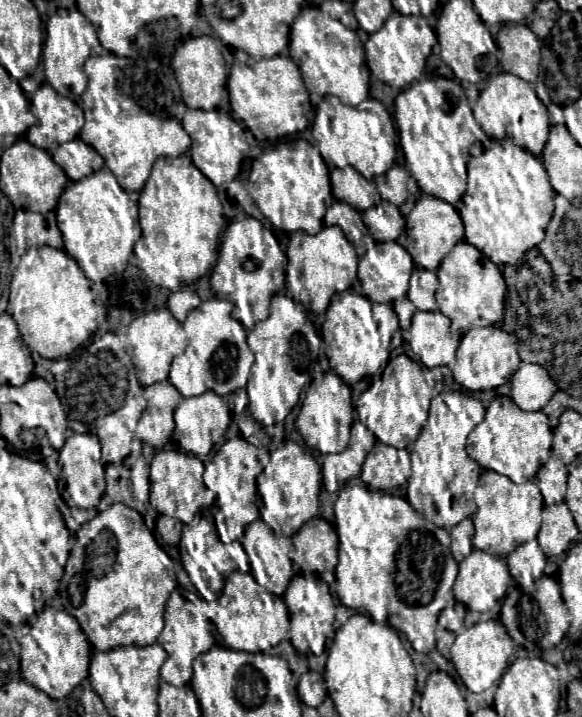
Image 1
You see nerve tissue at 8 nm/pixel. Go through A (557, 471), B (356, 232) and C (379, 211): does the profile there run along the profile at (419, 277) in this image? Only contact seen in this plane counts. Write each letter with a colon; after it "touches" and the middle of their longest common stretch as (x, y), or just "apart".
A: apart
B: apart
C: apart

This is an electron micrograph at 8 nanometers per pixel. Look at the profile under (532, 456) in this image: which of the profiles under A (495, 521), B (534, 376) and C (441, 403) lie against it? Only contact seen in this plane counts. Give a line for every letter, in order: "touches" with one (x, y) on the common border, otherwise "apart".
A: touches (504, 475)
B: touches (522, 408)
C: touches (467, 439)

